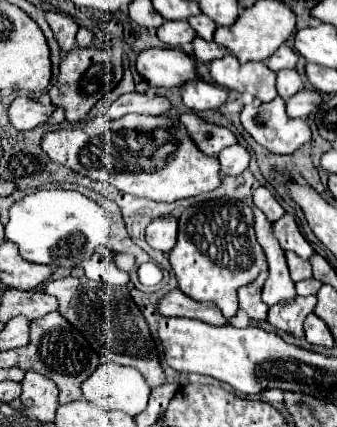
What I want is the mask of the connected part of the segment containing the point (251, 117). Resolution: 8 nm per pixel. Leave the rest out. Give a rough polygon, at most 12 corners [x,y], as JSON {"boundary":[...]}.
{"boundary":[[254,99],[240,113],[246,133],[270,153],[294,153],[310,141],[304,119],[284,99]]}

